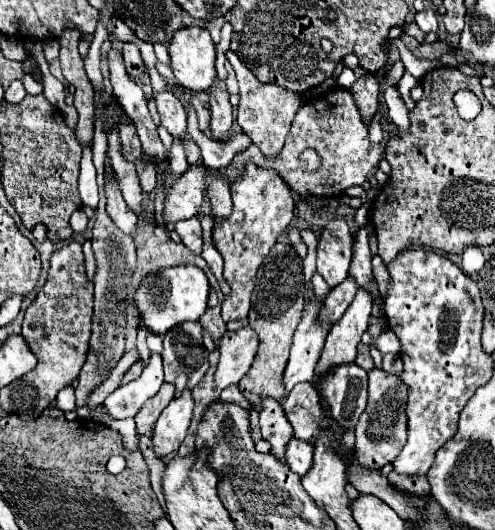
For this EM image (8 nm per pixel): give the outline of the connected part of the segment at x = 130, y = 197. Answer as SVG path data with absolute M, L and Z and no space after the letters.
M118 129L112 130L108 135L107 155L110 157L114 173L118 177L118 185L120 185L124 201L140 219L146 221L146 217L142 217L142 187L138 183L136 165L130 161L124 161Z

